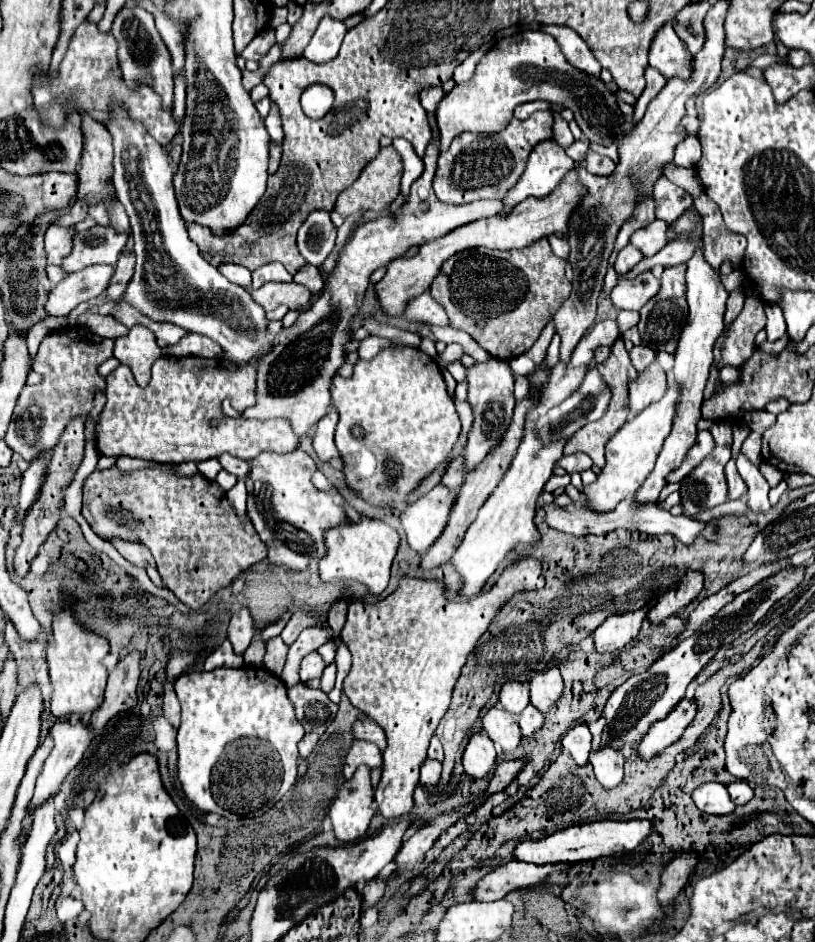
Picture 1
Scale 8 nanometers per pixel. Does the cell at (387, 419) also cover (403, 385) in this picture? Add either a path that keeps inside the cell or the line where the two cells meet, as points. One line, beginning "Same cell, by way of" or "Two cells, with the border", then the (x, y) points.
Same cell, by way of (392, 402)

